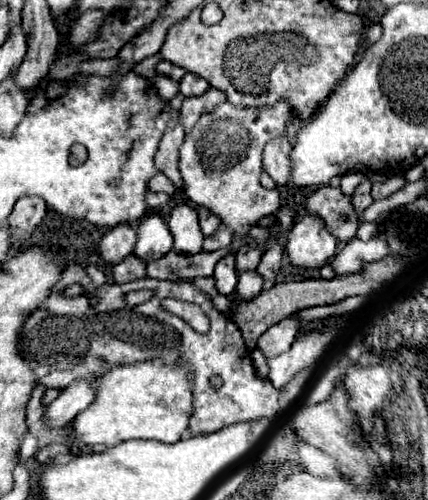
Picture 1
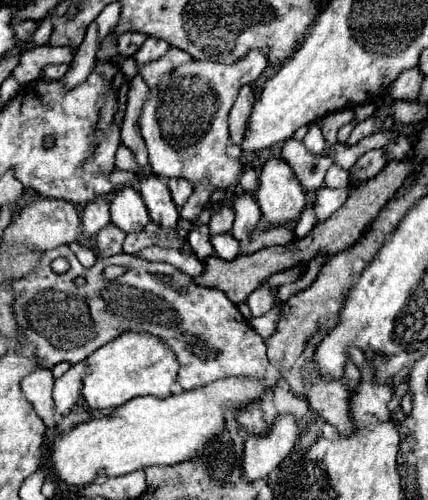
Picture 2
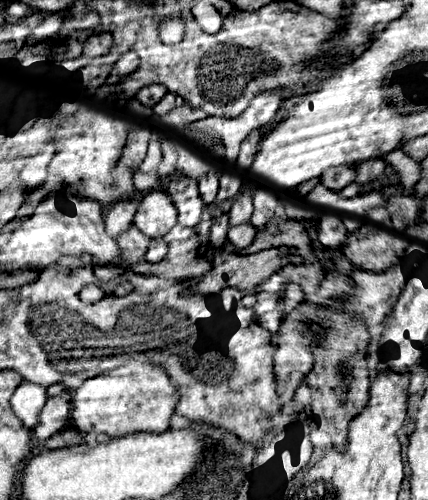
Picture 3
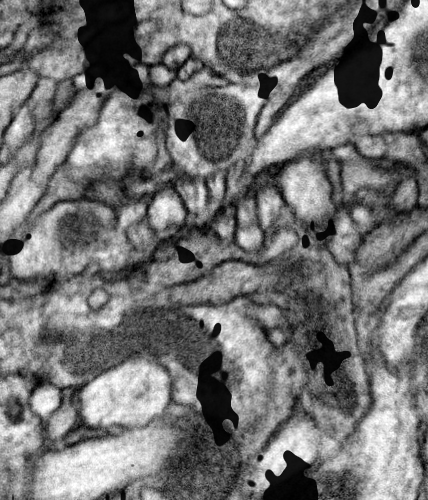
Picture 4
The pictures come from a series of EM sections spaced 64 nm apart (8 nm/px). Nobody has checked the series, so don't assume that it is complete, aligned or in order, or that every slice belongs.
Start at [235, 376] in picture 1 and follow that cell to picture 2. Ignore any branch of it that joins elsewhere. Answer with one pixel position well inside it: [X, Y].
[56, 323]

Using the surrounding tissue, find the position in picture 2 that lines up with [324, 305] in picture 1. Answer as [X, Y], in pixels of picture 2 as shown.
[302, 265]

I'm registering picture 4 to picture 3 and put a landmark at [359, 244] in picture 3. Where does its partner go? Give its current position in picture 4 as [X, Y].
[363, 248]

